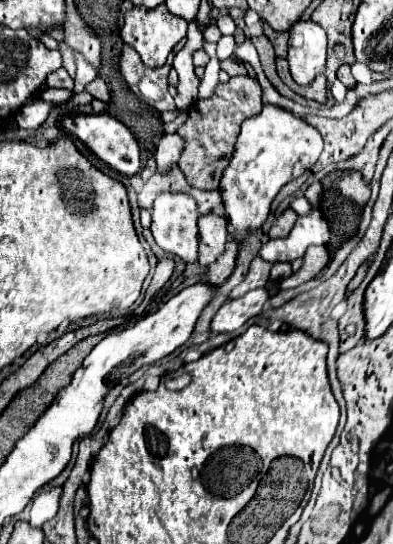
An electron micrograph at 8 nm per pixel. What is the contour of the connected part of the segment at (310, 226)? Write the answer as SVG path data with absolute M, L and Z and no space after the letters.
M316 208L310 214L298 216L292 232L286 238L268 240L260 250L260 258L264 258L270 264L292 262L296 258L302 258L308 246L312 244L322 246L328 242L328 238L330 238L328 222Z

